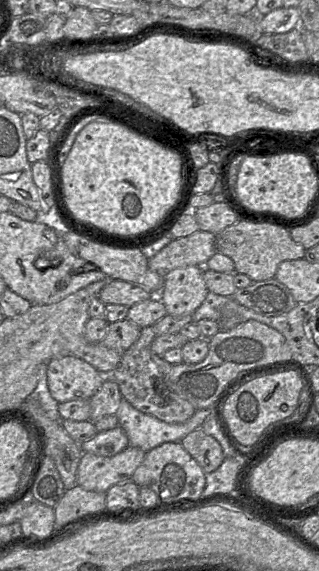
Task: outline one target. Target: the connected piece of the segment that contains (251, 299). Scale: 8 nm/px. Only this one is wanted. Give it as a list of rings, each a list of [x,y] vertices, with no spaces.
[[[276,278],[239,288],[233,298],[248,309],[266,316],[286,314],[297,304],[288,288]]]

